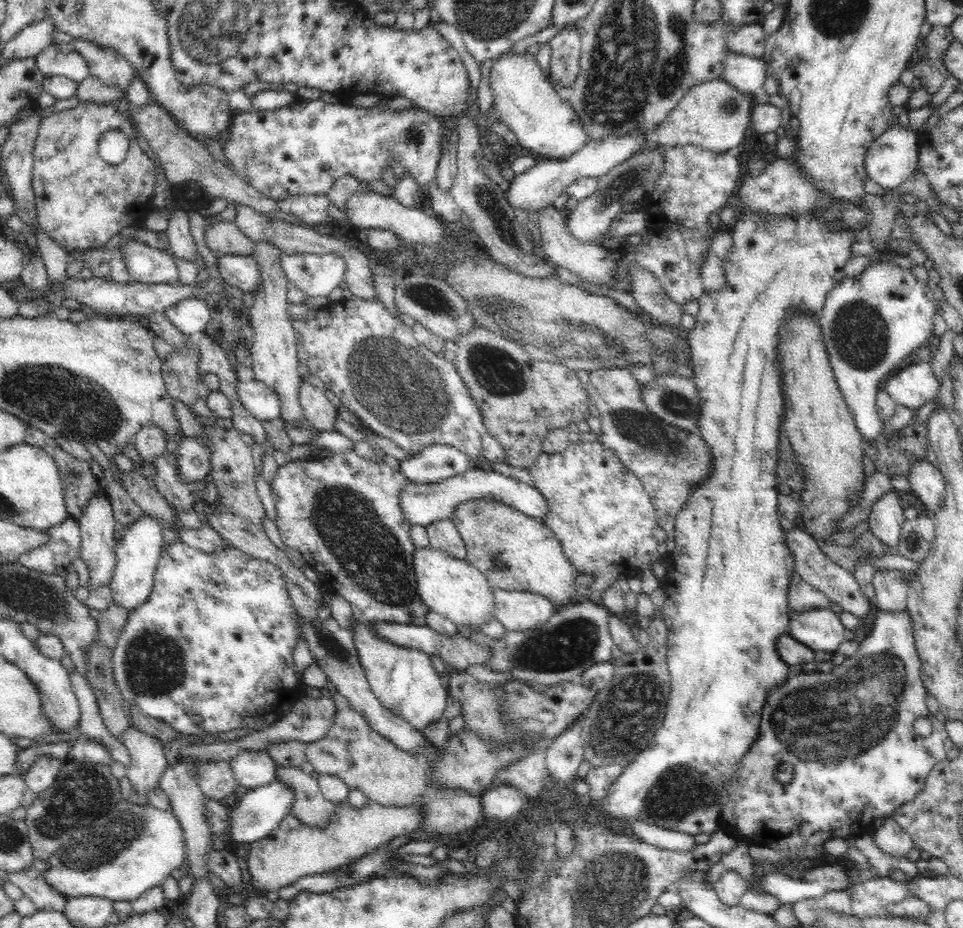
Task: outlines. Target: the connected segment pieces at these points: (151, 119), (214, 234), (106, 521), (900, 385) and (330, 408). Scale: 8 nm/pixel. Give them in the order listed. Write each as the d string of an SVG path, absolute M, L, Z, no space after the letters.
M151 100L139 107L137 108L130 103L128 117L130 117L136 131L145 138L150 148L158 156L165 177L170 184L182 187L186 180L191 180L197 182L206 194L214 196L214 198L224 198L227 201L245 204L260 214L266 214L266 216L279 211L276 200L258 192L253 186L242 180L242 177L239 177L226 163L214 159L212 153L202 146L201 140L191 137L186 131L179 128L175 119L170 117L158 103Z
M236 219L217 220L206 224L204 240L212 252L218 254L252 255L254 241L236 226Z
M103 493L90 500L87 508L82 513L83 516L78 520L81 533L79 557L88 566L89 580L87 588L90 591L97 589L98 586L108 586L110 580L112 580L115 566L114 548L117 544L114 539L114 527L117 521L113 513L110 498L108 498L107 493Z
M927 362L912 363L882 384L882 388L894 399L896 405L911 409L938 398L940 382L936 379L932 366Z
M306 379L302 380L302 384L298 386L298 399L300 405L304 409L304 416L307 422L318 431L332 432L336 431L336 418L338 411L334 404L328 401L324 390L314 387Z

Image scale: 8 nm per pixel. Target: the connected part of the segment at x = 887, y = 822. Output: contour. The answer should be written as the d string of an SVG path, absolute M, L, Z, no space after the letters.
M888 816L879 821L872 835L876 846L890 856L904 858L913 848L912 837L894 820Z

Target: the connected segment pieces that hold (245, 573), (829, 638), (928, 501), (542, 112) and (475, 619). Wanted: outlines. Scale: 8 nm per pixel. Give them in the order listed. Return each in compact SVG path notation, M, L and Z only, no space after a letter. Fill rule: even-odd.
M176 540L173 545L165 545L161 552L153 574L153 590L147 602L129 614L126 624L119 634L116 648L112 655L112 670L115 685L127 704L137 706L147 717L157 718L183 734L220 734L238 730L238 728L266 728L279 721L288 714L292 705L304 697L304 690L299 690L297 674L293 659L293 650L299 638L299 628L295 624L296 608L288 595L282 571L267 560L260 560L248 556L236 547L222 548L216 553L208 554L203 550L192 549ZM194 716L200 716L202 722L196 724L192 721Z
M830 608L789 612L787 633L816 652L824 650L834 653L846 640L844 629L839 615Z
M918 459L914 466L910 466L908 481L912 492L924 503L931 517L932 512L936 512L946 498L946 482L941 471L930 460Z
M506 54L495 61L489 77L493 90L492 106L498 109L500 119L515 134L518 143L531 150L531 153L542 154L546 159L563 159L588 142L580 119L567 99L554 90L552 83L538 67L536 56Z
M415 546L413 569L419 596L430 611L442 615L456 626L463 624L472 630L494 619L494 595L488 579L468 562L447 555L442 550Z

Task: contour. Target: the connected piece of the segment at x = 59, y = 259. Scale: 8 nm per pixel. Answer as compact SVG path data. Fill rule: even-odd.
M36 228L36 239L38 239L38 251L45 263L47 279L50 284L56 283L59 285L68 277L67 265L70 261L70 254L62 250L56 242L53 241L47 234L44 234L42 229Z

